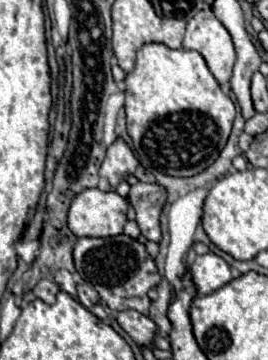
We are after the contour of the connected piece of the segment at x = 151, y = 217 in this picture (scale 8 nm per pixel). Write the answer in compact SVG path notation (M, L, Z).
M137 182L135 186L131 186L129 198L131 198L131 204L135 206L137 224L141 228L141 234L147 240L159 242L161 240L159 216L161 216L165 202L167 202L167 190L159 184Z

